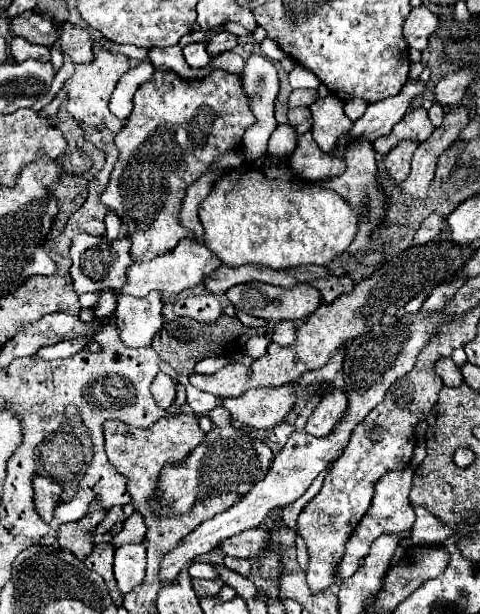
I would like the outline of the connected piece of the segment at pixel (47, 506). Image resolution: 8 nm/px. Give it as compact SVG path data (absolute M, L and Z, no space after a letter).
M35 475L33 479L33 489L35 489L35 509L43 517L43 521L51 523L53 519L53 509L59 503L61 495L61 485L49 477Z

